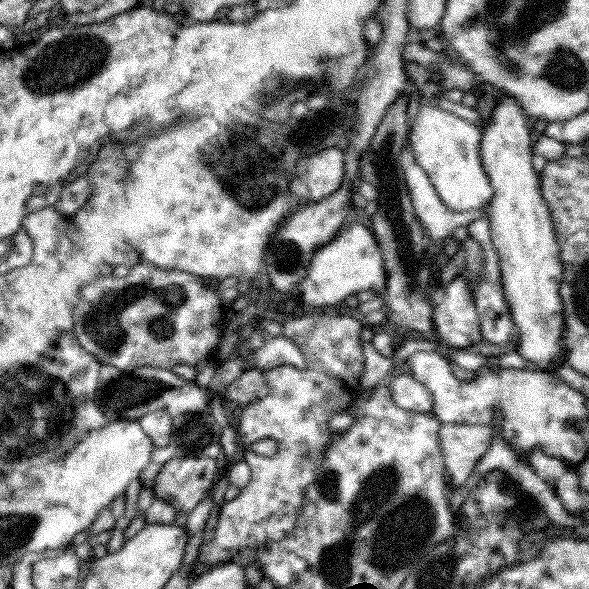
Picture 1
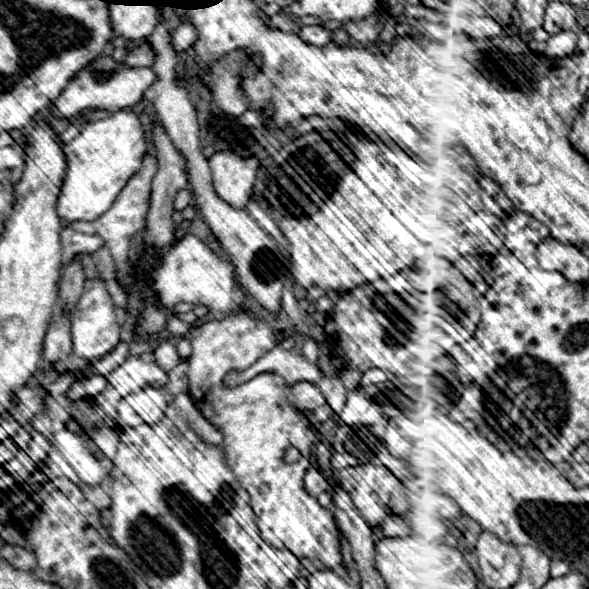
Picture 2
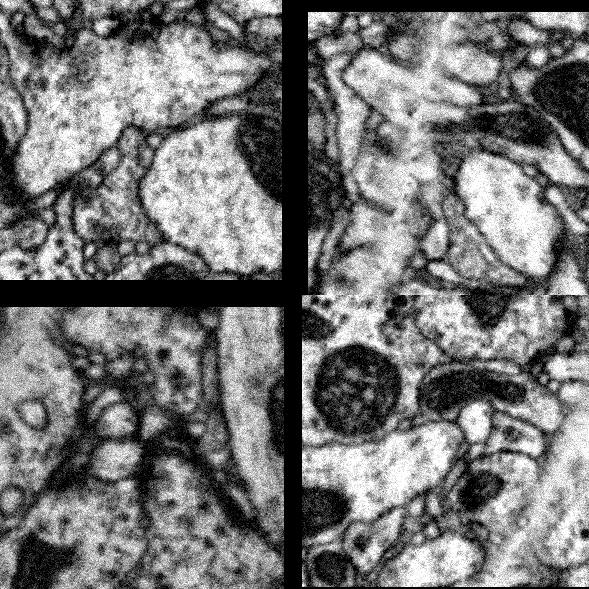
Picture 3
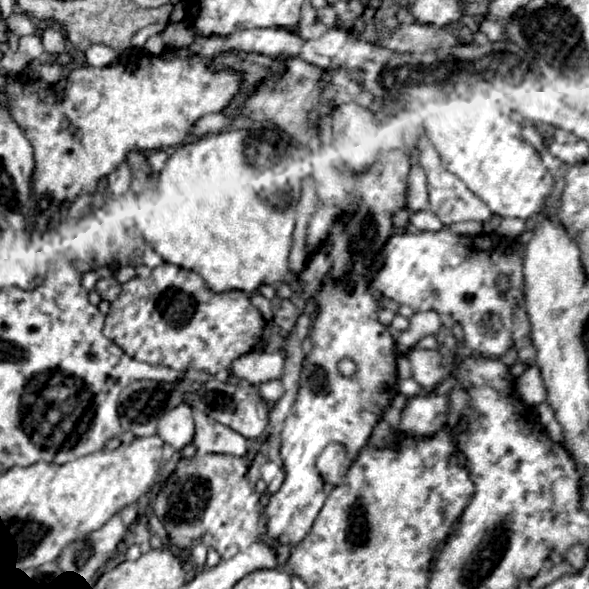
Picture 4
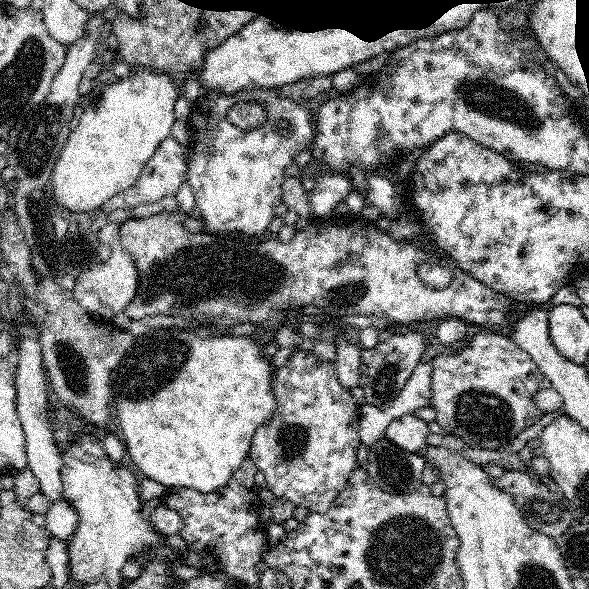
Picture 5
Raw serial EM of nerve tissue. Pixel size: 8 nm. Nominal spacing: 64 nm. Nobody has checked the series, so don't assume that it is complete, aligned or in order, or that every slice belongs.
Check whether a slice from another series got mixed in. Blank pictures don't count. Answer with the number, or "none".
none

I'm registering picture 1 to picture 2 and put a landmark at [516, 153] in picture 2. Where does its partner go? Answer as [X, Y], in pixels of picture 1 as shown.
[53, 147]

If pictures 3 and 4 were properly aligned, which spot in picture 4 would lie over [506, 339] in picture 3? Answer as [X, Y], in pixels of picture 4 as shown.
[200, 345]

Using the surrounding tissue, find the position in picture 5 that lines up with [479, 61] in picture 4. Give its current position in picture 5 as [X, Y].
[27, 175]

